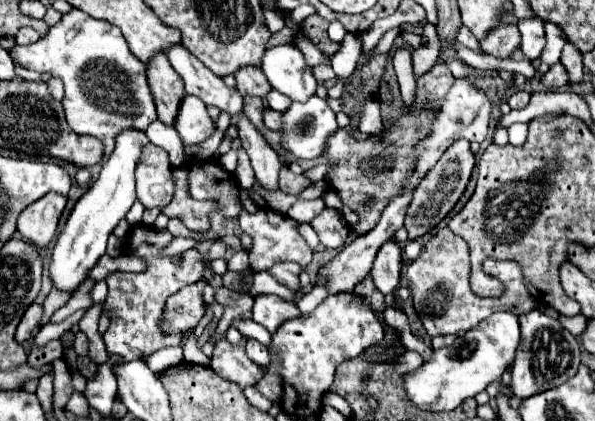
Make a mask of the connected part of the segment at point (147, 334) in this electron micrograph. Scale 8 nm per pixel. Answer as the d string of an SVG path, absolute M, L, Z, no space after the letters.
M138 225L132 229L132 233L126 235L128 241L128 251L132 255L138 255L148 261L148 269L144 273L112 273L106 283L108 283L108 297L104 307L110 313L110 327L104 335L104 343L110 355L120 355L124 357L124 363L142 359L146 361L154 351L170 345L182 343L182 335L164 335L160 331L160 317L162 317L162 307L166 299L180 291L184 285L190 285L198 279L202 279L202 273L206 269L204 257L188 249L182 255L182 263L174 265L170 257L162 257L160 251L164 245L168 245L172 235L168 231L156 231L146 225Z

